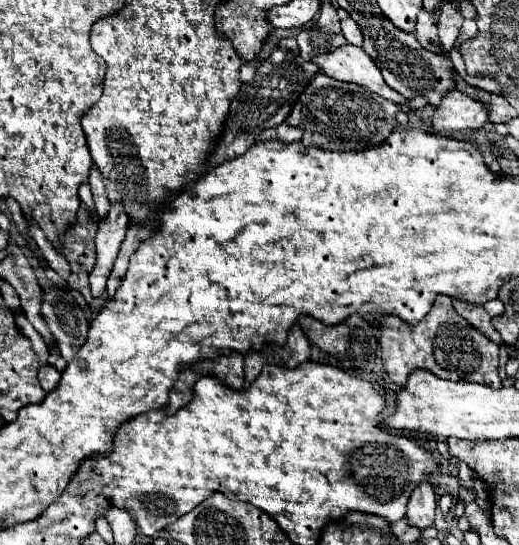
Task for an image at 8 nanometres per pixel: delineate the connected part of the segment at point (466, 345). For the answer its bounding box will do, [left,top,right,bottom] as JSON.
[380,295,502,385]

